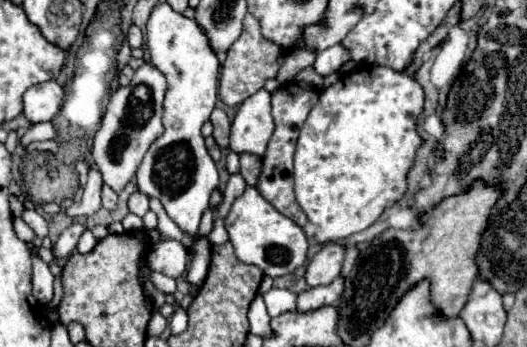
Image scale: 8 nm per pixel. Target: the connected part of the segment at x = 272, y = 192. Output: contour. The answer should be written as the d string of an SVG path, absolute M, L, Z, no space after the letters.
M287 84L287 86L281 86L279 90L275 90L271 96L273 96L271 104L273 104L275 132L273 132L273 136L271 136L271 140L267 144L267 152L263 156L263 168L261 168L261 176L259 176L259 182L257 182L257 190L281 214L289 216L299 226L305 226L307 224L307 216L299 208L299 204L295 200L295 192L293 192L293 154L295 154L295 144L297 144L299 130L301 130L301 126L303 126L309 110L317 104L319 92Z

